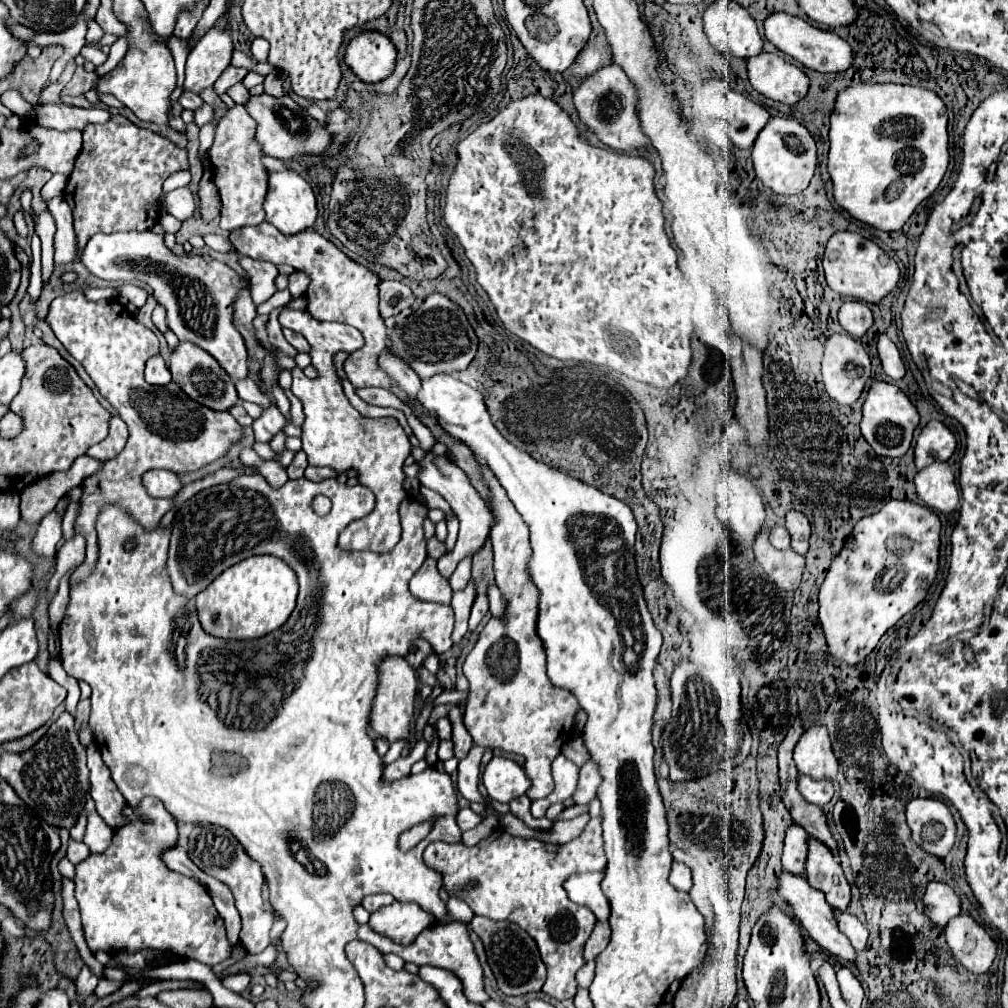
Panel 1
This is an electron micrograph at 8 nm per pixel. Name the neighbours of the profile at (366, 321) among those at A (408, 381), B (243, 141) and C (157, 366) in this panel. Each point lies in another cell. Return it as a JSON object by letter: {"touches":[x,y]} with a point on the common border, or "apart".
{"A":{"touches":[391,377]},"B":{"touches":[245,226]},"C":"apart"}

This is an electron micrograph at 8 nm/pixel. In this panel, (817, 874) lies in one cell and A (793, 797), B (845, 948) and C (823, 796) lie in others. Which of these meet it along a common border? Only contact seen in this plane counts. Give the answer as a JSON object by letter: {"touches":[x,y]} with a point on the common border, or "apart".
{"A":{"touches":[821,842]},"B":{"touches":[822,892]},"C":"apart"}

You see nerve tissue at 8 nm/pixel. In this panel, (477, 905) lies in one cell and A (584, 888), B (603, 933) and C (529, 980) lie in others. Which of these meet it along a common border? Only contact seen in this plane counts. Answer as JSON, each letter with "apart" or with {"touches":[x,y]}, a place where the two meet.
{"A":{"touches":[575,902]},"B":{"touches":[586,941]},"C":{"touches":[533,939]}}

